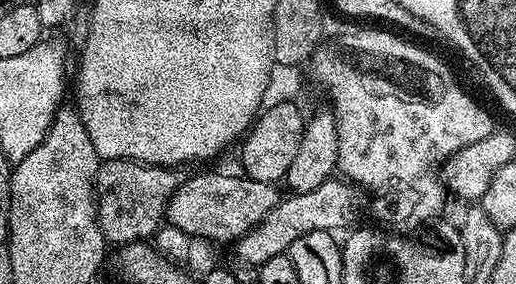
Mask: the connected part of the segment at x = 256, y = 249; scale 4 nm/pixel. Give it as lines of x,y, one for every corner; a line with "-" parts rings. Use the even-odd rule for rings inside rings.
331,178
308,194
290,194
287,200
286,197
279,199
278,205
255,228
237,240
237,259
244,264
261,266
268,262
268,258
289,253
292,242
296,242
296,238
304,238
304,234
312,234
312,230
334,232
338,228
349,229
362,212
362,196
363,189
357,184
345,178

